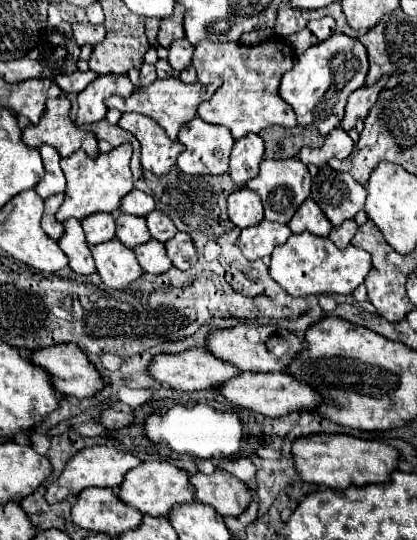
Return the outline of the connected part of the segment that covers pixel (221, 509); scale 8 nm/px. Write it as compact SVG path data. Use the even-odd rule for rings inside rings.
M216 469L212 475L196 471L190 477L190 483L196 489L194 499L198 503L212 505L222 517L238 517L242 511L246 511L252 501L246 483L220 469Z

